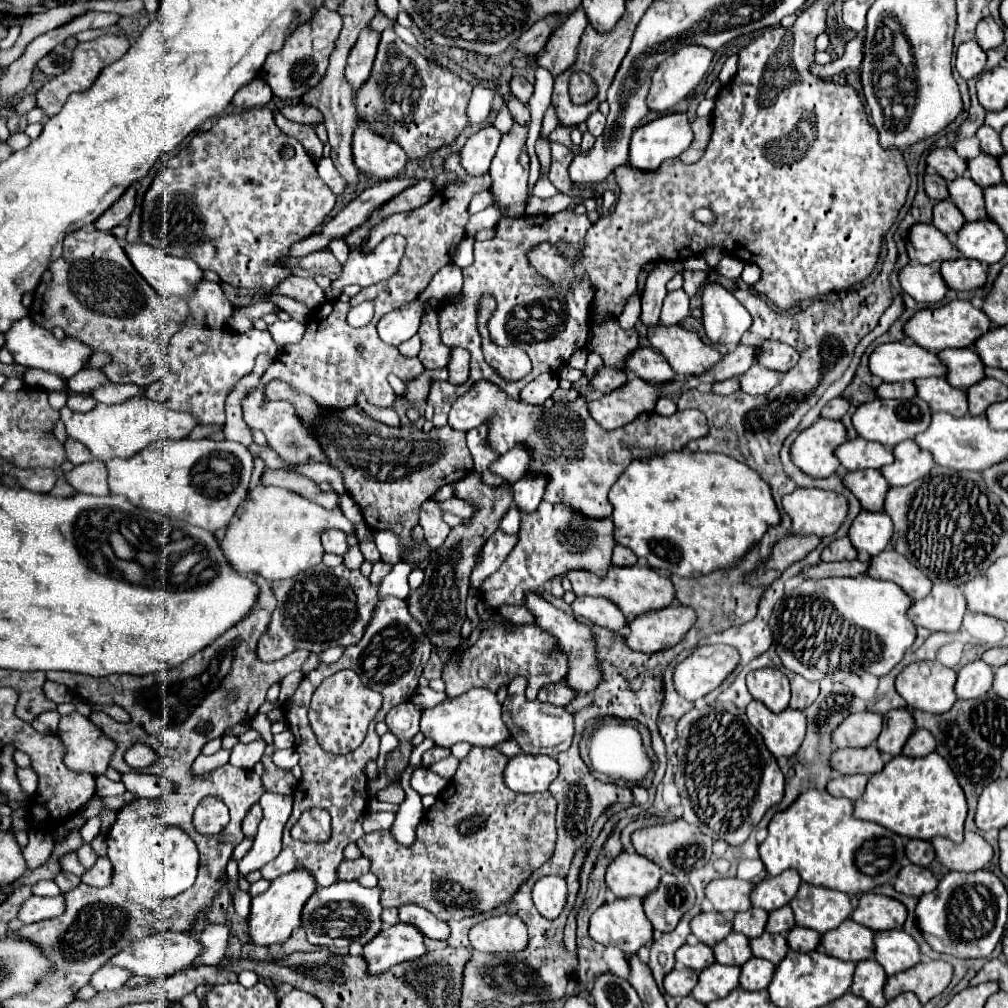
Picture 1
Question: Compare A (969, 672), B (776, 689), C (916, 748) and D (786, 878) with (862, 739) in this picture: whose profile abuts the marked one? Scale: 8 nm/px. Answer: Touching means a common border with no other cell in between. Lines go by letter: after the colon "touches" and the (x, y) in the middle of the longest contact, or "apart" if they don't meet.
A: apart
B: apart
C: apart
D: apart

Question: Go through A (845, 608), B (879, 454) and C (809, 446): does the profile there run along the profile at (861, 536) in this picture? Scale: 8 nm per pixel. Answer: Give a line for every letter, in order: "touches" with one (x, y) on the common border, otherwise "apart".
A: apart
B: apart
C: apart

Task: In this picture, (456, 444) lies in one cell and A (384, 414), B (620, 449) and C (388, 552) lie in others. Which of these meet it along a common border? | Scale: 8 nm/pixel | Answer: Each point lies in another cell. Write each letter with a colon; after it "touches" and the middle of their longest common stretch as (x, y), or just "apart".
A: touches (384, 423)
B: touches (455, 428)
C: touches (397, 539)

